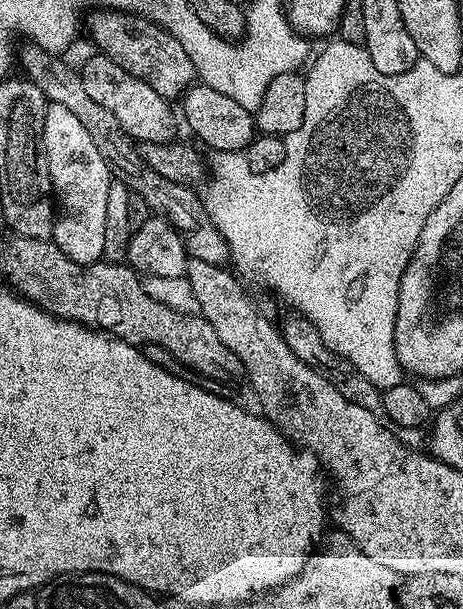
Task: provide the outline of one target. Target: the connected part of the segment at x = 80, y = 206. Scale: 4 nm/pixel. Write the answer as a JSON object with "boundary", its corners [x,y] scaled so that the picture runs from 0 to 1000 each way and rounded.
{"boundary":[[[99,171],[93,228],[119,319],[119,361],[110,392],[127,406],[127,412],[136,412],[136,419],[162,432],[192,435],[201,429],[216,429],[222,424],[222,379],[231,374],[231,307],[240,296],[235,269],[222,261],[222,255],[214,255],[214,241],[205,241],[188,209],[179,209],[171,194],[153,189],[153,182],[145,182],[145,176],[134,172]]]}

